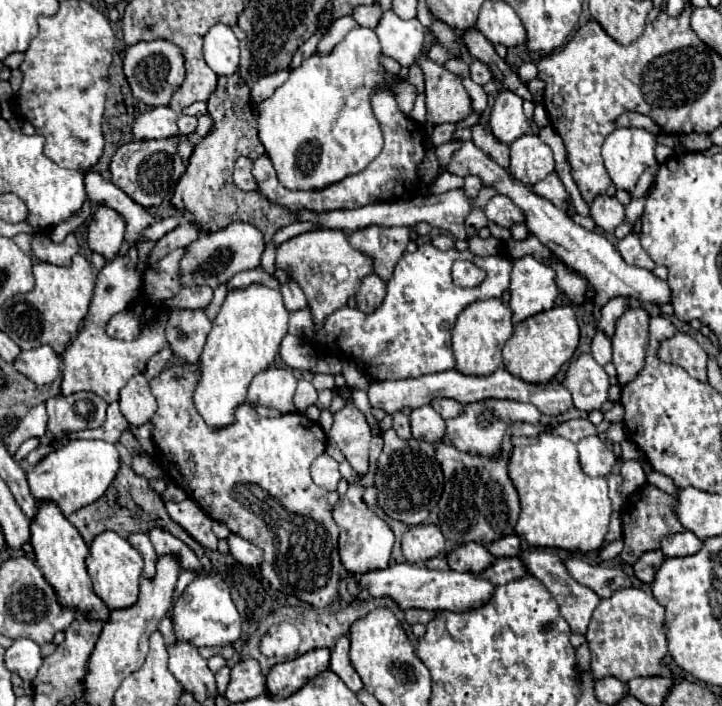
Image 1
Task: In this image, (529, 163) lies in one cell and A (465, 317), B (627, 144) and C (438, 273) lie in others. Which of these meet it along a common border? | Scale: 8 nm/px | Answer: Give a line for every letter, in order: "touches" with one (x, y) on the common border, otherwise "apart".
A: apart
B: apart
C: apart

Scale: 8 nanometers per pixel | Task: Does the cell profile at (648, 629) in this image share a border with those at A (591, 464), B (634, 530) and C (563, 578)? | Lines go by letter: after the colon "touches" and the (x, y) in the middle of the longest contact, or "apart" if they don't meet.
A: apart
B: apart
C: touches (591, 616)

